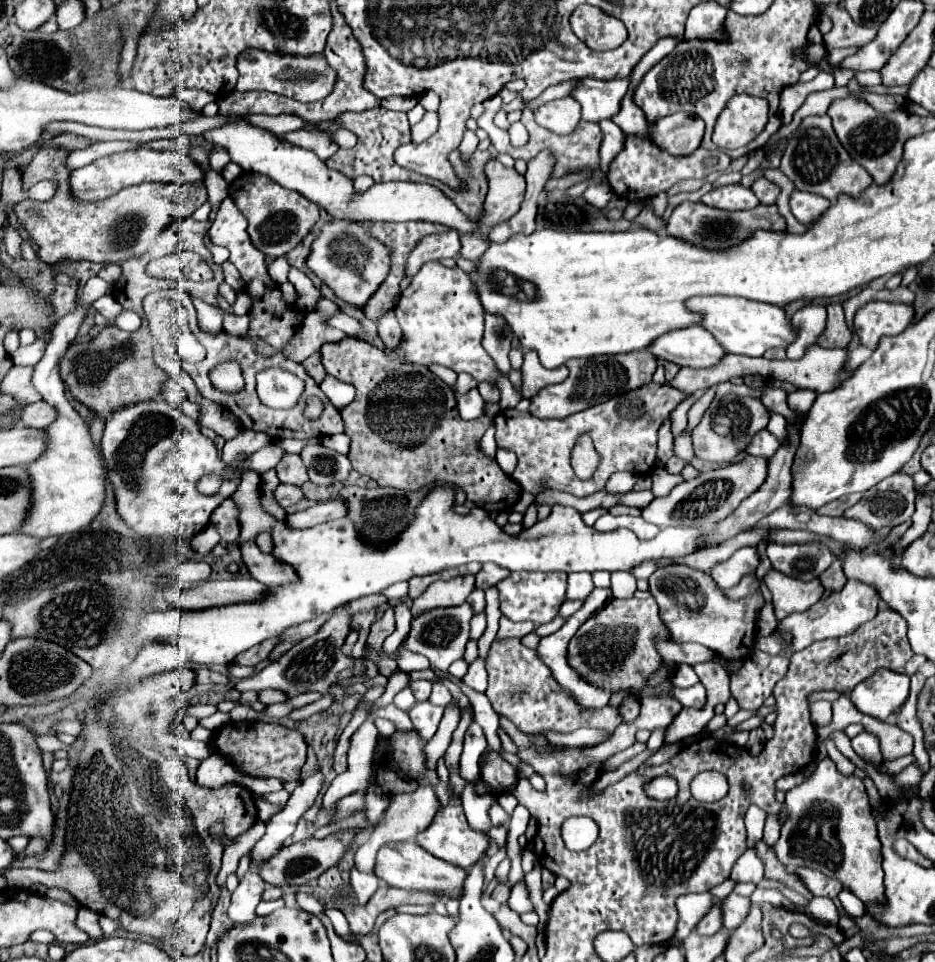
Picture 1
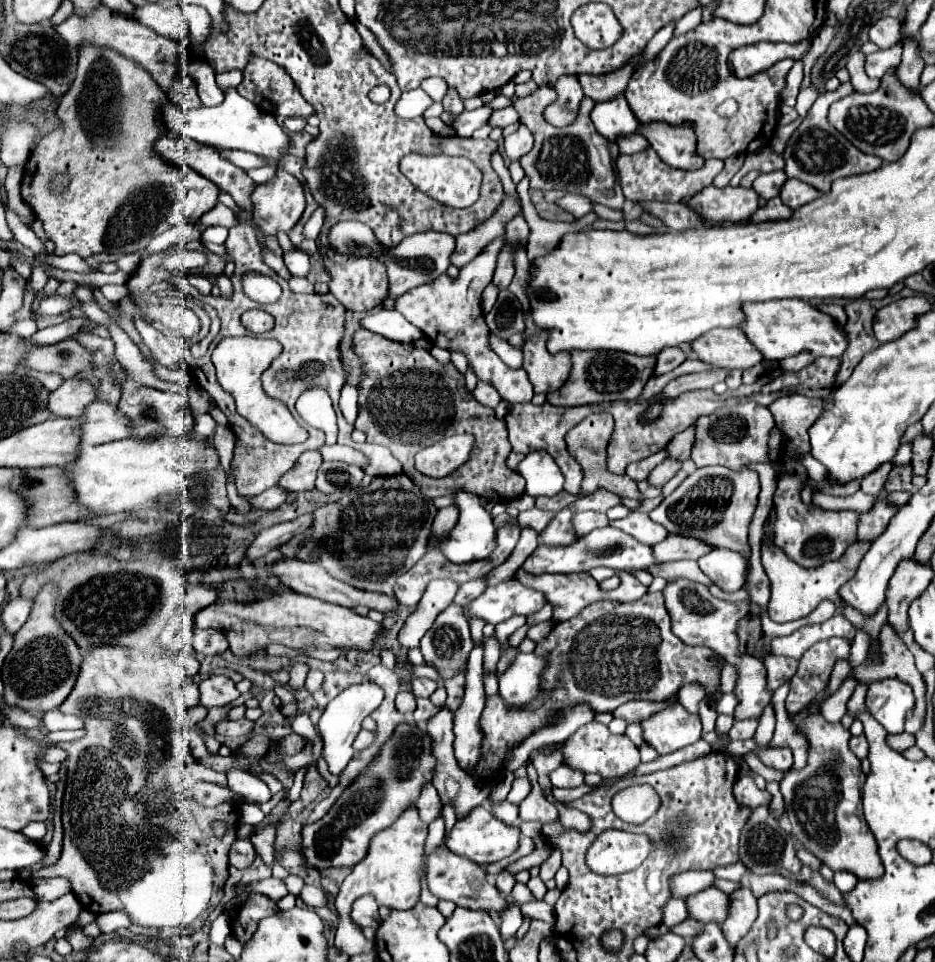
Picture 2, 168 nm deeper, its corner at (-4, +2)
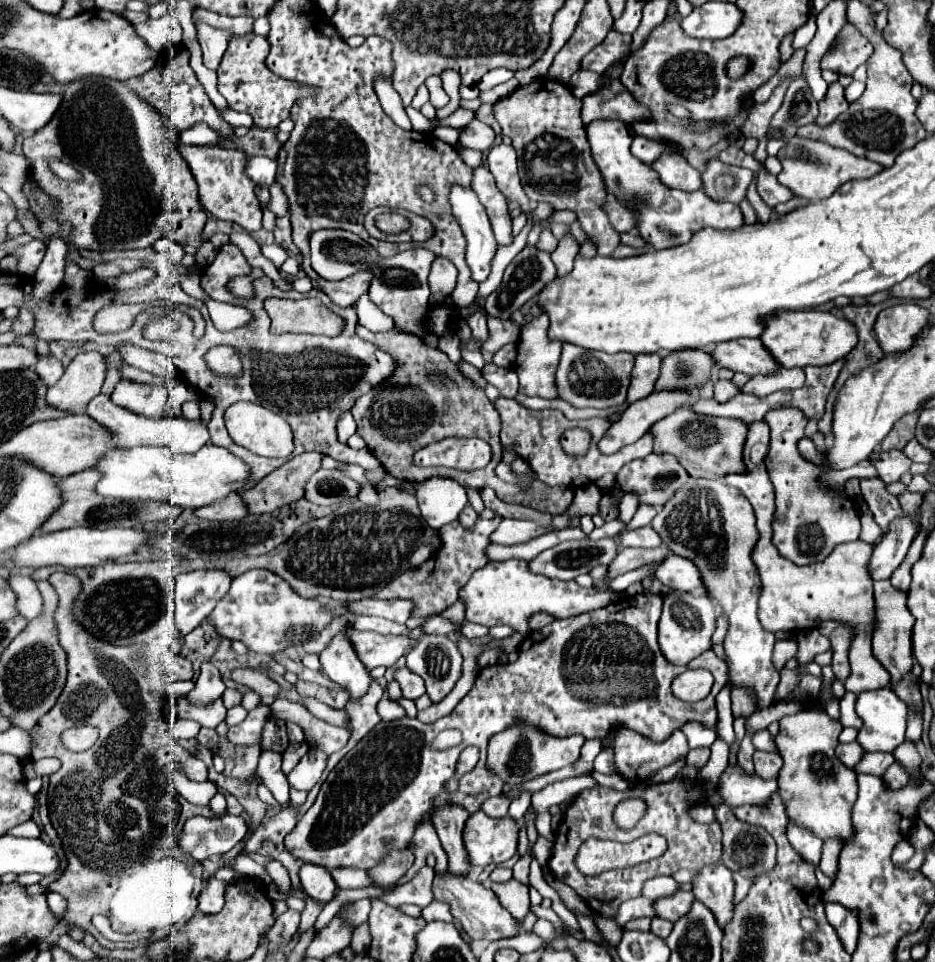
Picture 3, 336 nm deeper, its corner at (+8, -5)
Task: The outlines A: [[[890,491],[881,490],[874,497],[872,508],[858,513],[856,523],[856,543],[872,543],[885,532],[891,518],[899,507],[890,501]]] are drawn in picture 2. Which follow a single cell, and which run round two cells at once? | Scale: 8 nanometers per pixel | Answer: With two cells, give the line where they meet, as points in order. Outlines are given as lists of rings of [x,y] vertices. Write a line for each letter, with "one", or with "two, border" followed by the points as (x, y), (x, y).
A: one

